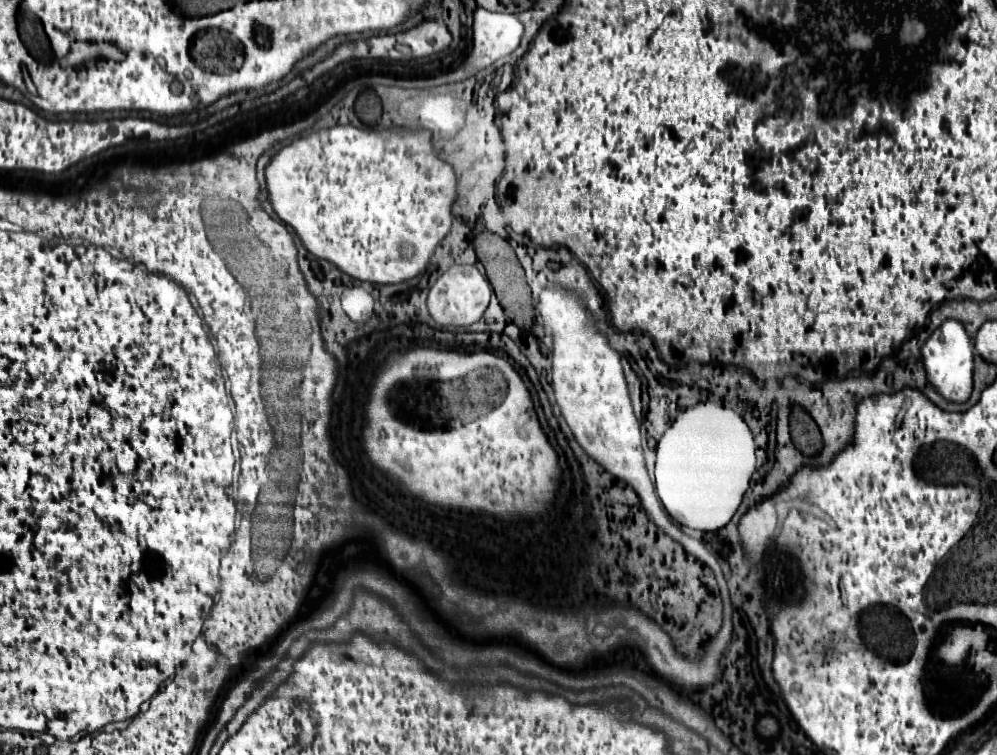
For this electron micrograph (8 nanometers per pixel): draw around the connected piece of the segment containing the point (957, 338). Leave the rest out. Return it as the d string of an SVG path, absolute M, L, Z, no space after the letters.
M944 321L922 345L922 363L928 383L946 399L954 403L966 403L972 393L972 367L974 367L974 341L966 335L960 321Z

